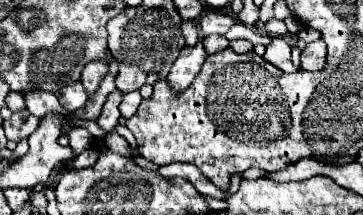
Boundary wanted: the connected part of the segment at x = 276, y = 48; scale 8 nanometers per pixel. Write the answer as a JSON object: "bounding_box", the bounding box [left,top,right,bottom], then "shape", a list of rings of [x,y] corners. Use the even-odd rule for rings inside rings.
{"bounding_box":[264,36,296,72],"shape":[[[280,36],[272,38],[272,42],[266,46],[264,58],[270,64],[278,66],[282,72],[296,72],[296,66],[290,60],[290,44],[284,38],[280,38]]]}

